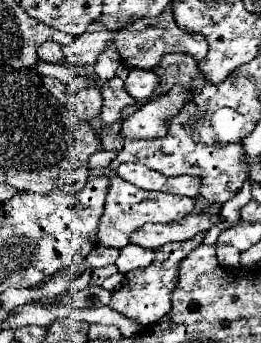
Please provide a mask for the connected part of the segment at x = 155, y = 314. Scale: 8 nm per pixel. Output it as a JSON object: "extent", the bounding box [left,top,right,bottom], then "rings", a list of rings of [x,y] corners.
{"extent":[110,233,206,325],"rings":[[[198,233],[198,237],[192,237],[190,241],[170,243],[170,245],[164,245],[164,247],[156,249],[156,253],[160,253],[160,255],[148,267],[126,273],[124,285],[122,285],[120,291],[116,291],[112,295],[110,307],[124,313],[130,319],[136,319],[136,321],[144,323],[144,325],[160,321],[170,311],[170,293],[174,291],[174,285],[178,283],[178,265],[180,265],[180,261],[186,259],[188,253],[192,249],[196,249],[196,245],[202,245],[204,235],[206,233]]]}

